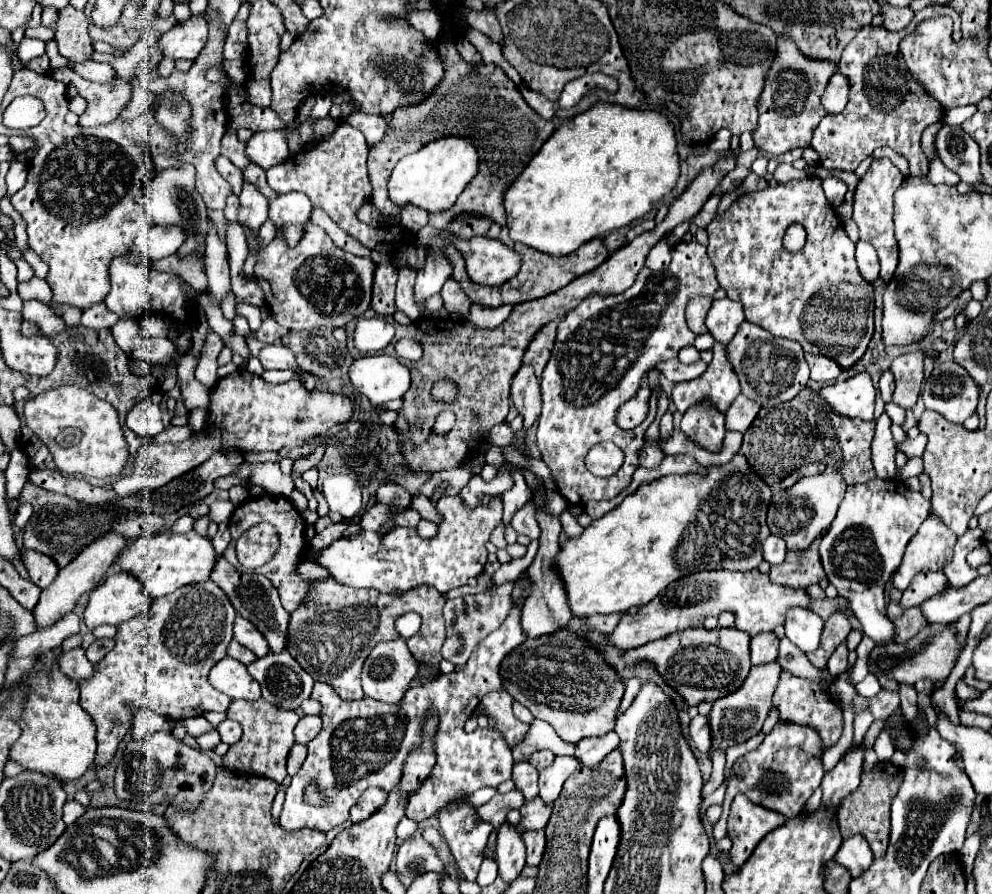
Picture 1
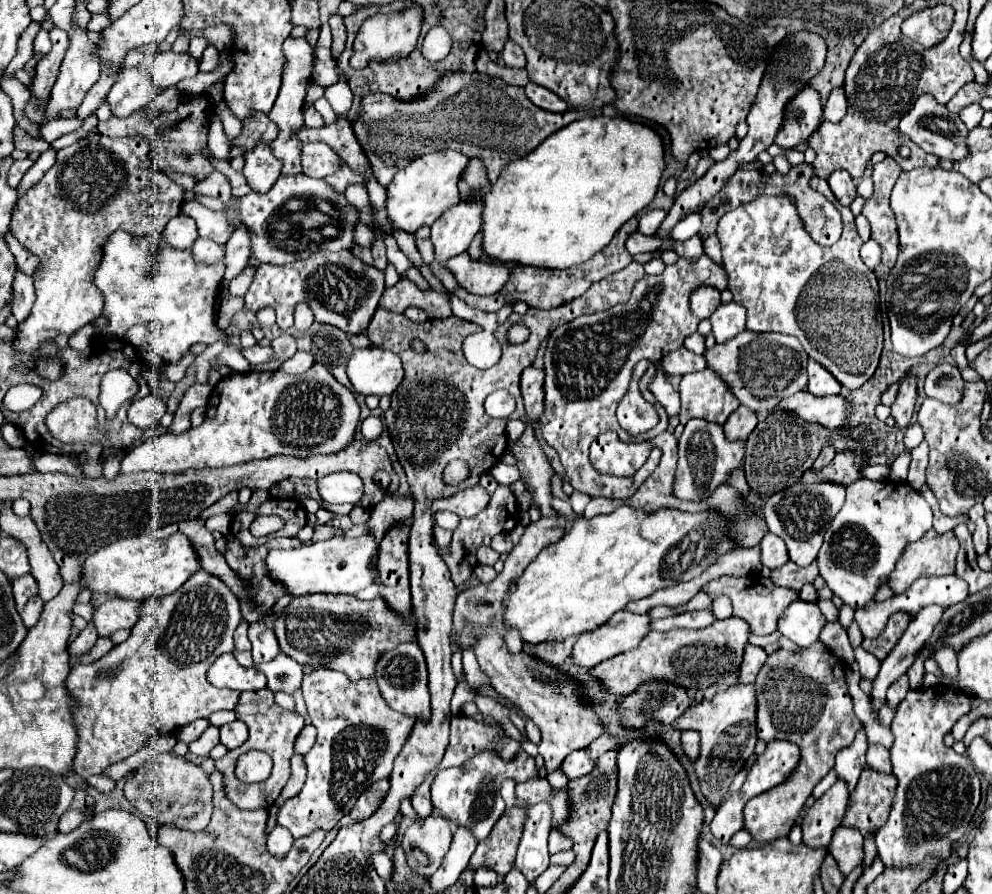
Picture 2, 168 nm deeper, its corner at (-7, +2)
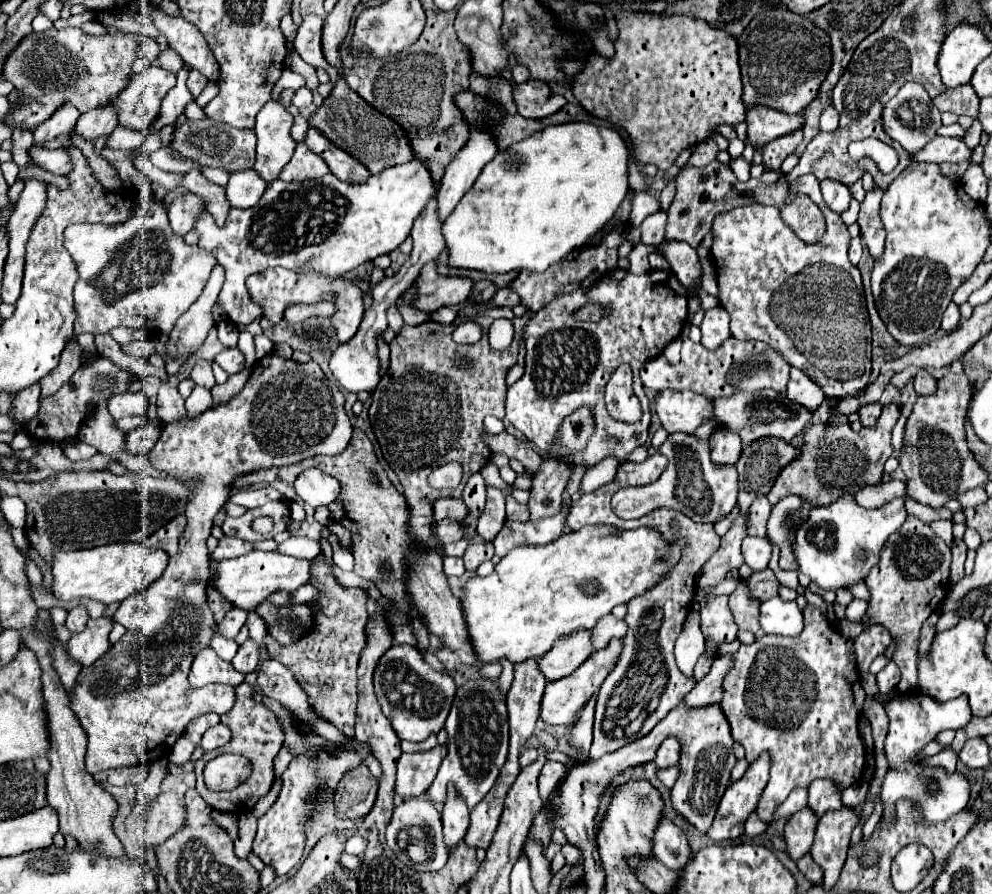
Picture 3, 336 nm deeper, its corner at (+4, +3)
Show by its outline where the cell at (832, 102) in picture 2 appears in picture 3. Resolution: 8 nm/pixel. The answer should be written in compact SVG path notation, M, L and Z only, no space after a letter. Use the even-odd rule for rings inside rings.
M833 106L825 108L825 112L821 114L821 130L833 132L837 126L839 126L839 114L837 114L837 110Z

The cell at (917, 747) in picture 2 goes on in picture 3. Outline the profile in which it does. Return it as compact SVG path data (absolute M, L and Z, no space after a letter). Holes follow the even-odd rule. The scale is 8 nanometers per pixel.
M911 692L911 694L899 694L887 704L887 716L889 716L889 734L885 740L885 754L889 760L889 772L883 782L881 800L883 800L883 818L885 824L893 820L895 802L901 798L909 798L919 808L923 808L925 818L929 824L945 822L949 816L955 816L961 812L969 802L969 782L963 774L945 774L939 768L925 768L919 762L913 762L913 756L917 752L937 738L939 732L949 728L963 728L971 720L971 710L965 700L965 696L959 696L955 700L949 700L947 704L935 704L931 696Z

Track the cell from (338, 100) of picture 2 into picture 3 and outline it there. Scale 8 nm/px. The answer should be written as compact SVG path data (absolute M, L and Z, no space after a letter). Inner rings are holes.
M315 14L303 16L303 22L299 26L293 46L305 62L309 62L315 68L325 68L333 80L333 76L337 76L337 72L333 72L333 68L329 68L329 64L325 64L325 58L321 56L321 44L319 44L321 28L323 28L323 20L319 16L315 16Z

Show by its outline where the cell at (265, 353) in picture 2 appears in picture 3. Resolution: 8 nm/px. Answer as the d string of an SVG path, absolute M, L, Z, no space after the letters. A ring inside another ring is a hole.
M225 348L221 354L215 356L215 362L231 376L243 370L243 354L239 348Z

